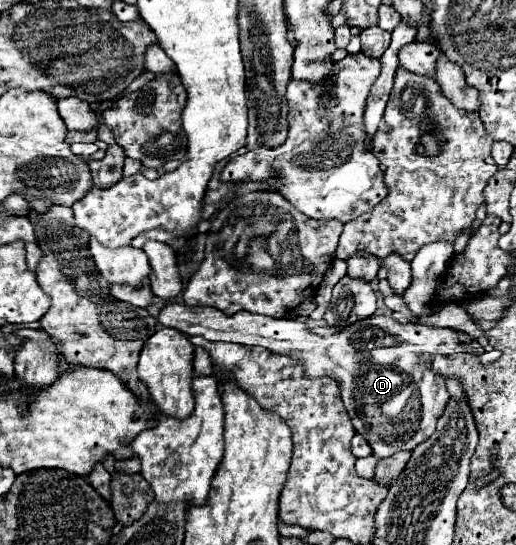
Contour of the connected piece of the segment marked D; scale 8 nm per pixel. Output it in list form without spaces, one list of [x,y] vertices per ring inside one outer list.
[[[167,304],[159,314],[159,322],[187,336],[199,334],[213,342],[263,346],[271,352],[301,360],[307,378],[335,378],[343,404],[353,420],[353,428],[365,436],[377,458],[413,450],[435,432],[437,418],[443,416],[451,396],[445,380],[431,370],[433,356],[467,352],[463,342],[473,342],[471,354],[475,356],[485,352],[477,340],[453,328],[399,324],[391,316],[371,316],[353,326],[333,328],[327,326],[325,320],[277,320],[251,312],[225,316],[217,308]]]

